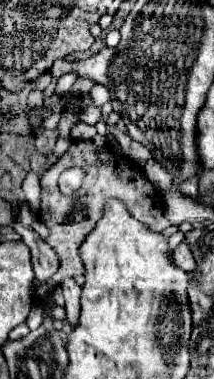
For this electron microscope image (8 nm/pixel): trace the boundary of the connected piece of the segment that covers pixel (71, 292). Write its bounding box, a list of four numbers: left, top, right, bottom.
[62,279,80,325]

